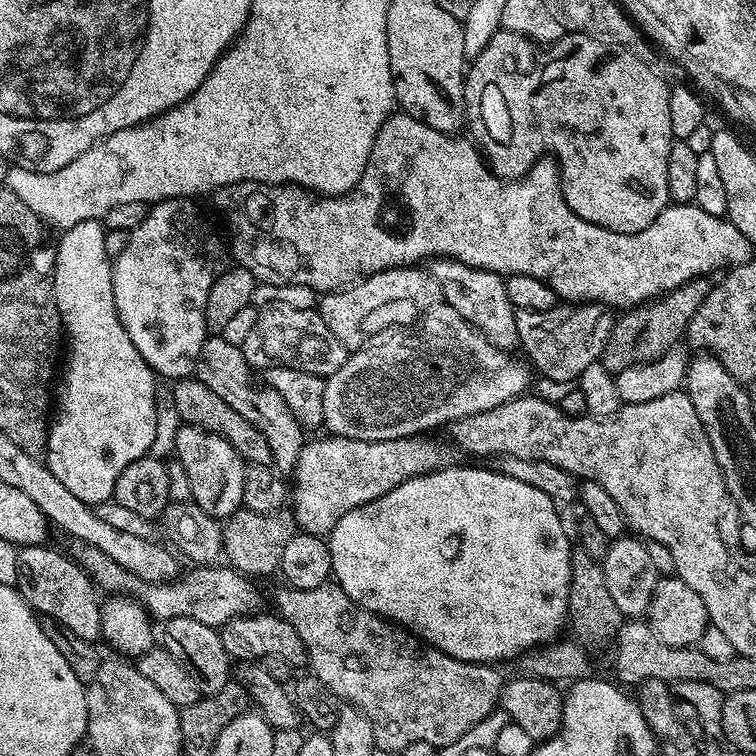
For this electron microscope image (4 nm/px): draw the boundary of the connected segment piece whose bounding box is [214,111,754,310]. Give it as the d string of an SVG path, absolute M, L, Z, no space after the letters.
M397 111L389 116L388 121L378 130L378 138L374 138L374 146L370 150L370 158L366 162L362 178L342 196L321 198L315 191L294 184L273 186L242 182L241 184L227 184L224 188L215 189L216 204L220 207L221 214L228 219L228 228L232 231L230 252L235 263L254 273L257 281L273 286L282 284L282 286L308 287L317 294L323 294L347 288L355 284L356 281L364 279L365 276L373 276L376 272L416 266L429 258L447 258L466 262L466 266L498 272L505 278L514 274L530 274L530 278L538 278L541 282L546 282L546 286L550 286L550 290L554 290L557 297L564 302L591 302L603 304L613 310L627 310L666 296L669 292L673 292L676 288L680 288L683 284L688 284L694 279L707 277L709 275L707 272L714 271L719 264L735 266L745 264L746 261L753 259L754 245L745 238L742 230L738 230L738 226L734 226L726 218L706 214L706 210L702 210L694 202L690 204L669 203L668 207L662 210L662 214L658 214L658 218L654 218L654 222L650 222L650 226L646 226L646 230L638 230L638 234L618 234L614 230L594 226L590 222L578 218L578 214L574 214L574 210L570 210L570 206L566 206L564 195L560 189L560 166L555 159L541 158L520 179L503 180L501 176L495 176L492 169L488 167L481 149L471 139L463 140L462 137L463 135L460 134L452 135L439 132L426 126L426 122L408 116L402 111Z

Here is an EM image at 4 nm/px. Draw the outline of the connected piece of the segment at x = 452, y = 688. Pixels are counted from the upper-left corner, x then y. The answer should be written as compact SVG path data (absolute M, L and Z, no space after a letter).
M335 582L314 586L314 590L283 587L276 592L275 611L298 630L298 638L302 638L306 646L311 675L321 679L345 705L366 714L381 753L398 754L414 742L430 742L439 750L457 742L498 708L502 679L493 665L462 662L424 643L419 636L355 604Z

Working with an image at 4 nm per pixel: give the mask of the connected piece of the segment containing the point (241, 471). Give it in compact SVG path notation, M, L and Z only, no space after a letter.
M184 424L176 435L174 456L182 470L186 470L186 478L190 478L191 503L197 504L202 510L206 510L206 514L221 522L241 511L246 462L238 454L238 450L234 450L230 442L226 442L226 438L210 434L198 426Z

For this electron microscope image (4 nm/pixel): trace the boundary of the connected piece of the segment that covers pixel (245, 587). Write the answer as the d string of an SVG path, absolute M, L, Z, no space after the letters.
M89 544L75 545L74 559L83 568L84 573L92 579L92 583L104 594L123 594L143 605L153 621L163 622L170 618L194 618L194 622L206 622L206 626L221 629L226 622L235 616L255 614L265 607L260 592L253 581L244 573L231 566L192 566L189 572L177 575L174 580L166 580L162 584L149 584L147 580L130 574L110 554L102 554Z

